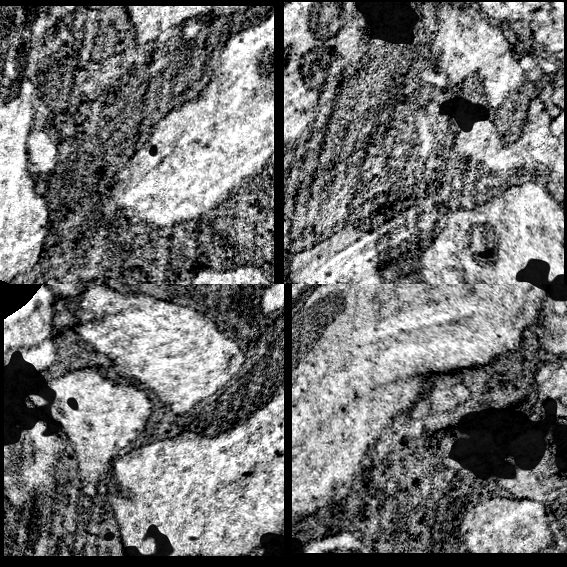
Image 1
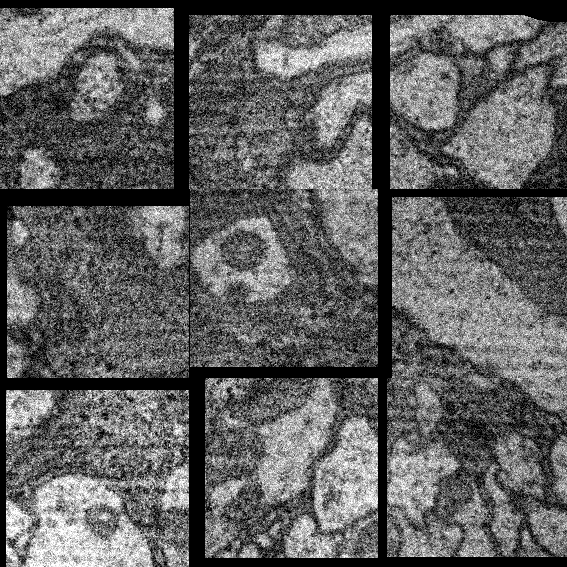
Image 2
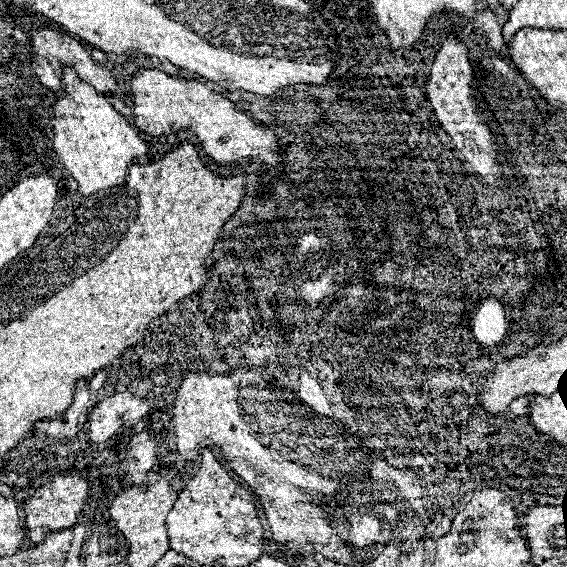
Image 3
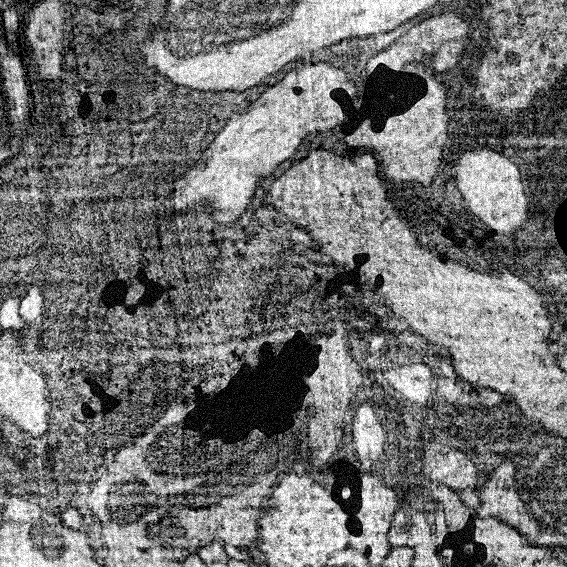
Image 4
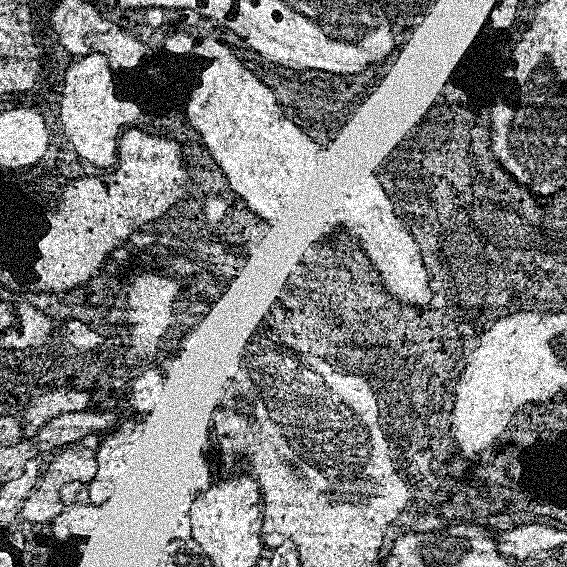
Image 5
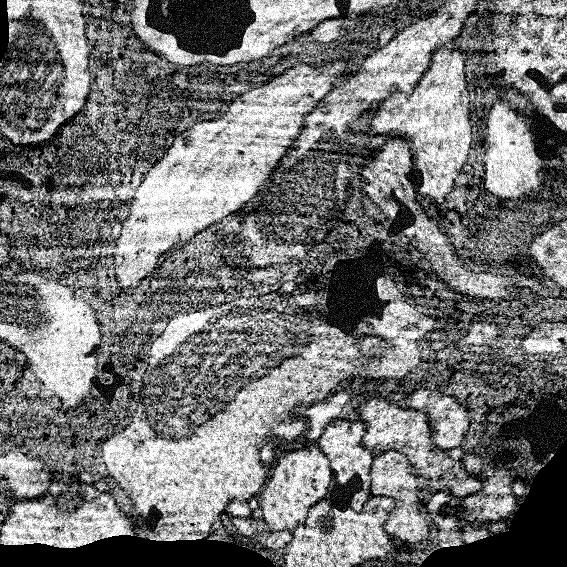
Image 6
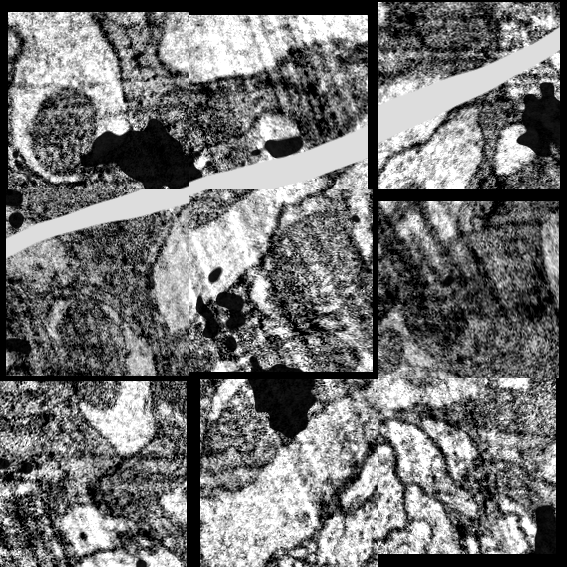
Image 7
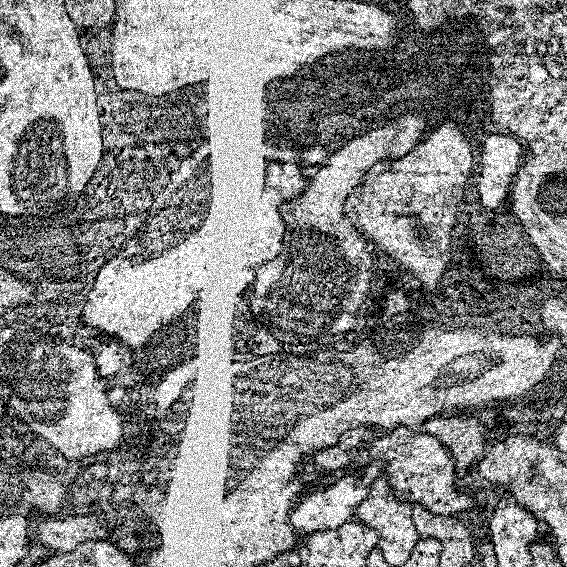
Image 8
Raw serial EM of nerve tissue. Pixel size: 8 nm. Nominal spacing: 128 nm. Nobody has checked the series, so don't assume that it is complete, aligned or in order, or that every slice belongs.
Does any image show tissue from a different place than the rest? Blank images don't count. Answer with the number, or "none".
none

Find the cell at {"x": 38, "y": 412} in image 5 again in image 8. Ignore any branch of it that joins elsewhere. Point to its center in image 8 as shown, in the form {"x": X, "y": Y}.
{"x": 466, "y": 437}

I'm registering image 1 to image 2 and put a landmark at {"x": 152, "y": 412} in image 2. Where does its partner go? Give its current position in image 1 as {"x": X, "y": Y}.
{"x": 380, "y": 173}

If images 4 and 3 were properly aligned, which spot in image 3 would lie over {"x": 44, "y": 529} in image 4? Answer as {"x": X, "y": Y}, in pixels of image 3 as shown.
{"x": 466, "y": 535}

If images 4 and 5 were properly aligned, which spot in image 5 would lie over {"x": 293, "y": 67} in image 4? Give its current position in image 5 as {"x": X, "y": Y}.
{"x": 205, "y": 20}

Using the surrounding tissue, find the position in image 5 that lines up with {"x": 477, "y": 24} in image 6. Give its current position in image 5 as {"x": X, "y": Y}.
{"x": 64, "y": 52}

